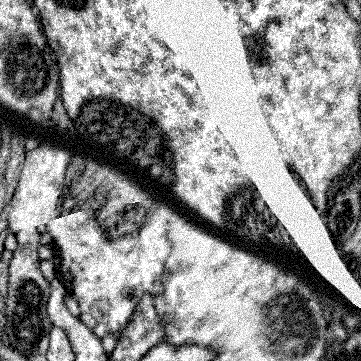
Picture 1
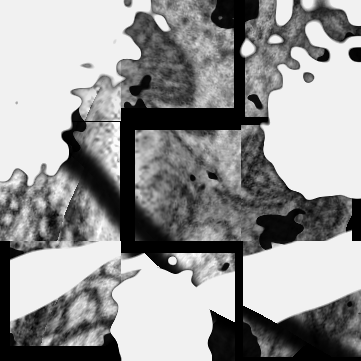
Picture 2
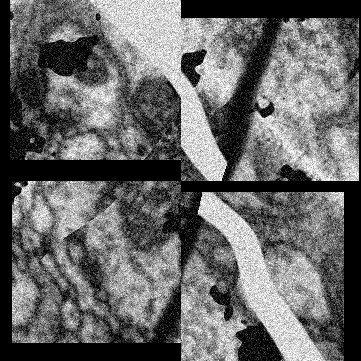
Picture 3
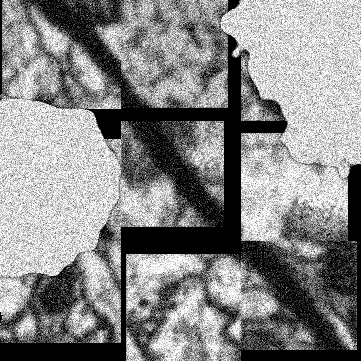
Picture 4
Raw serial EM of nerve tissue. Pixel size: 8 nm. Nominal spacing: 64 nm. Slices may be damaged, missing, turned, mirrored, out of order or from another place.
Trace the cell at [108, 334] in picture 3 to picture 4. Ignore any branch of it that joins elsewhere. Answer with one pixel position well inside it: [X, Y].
[80, 321]

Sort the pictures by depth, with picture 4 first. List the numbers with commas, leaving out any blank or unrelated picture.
4, 1, 2, 3

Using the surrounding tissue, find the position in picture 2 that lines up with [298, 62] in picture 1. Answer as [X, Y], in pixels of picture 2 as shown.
[297, 24]

